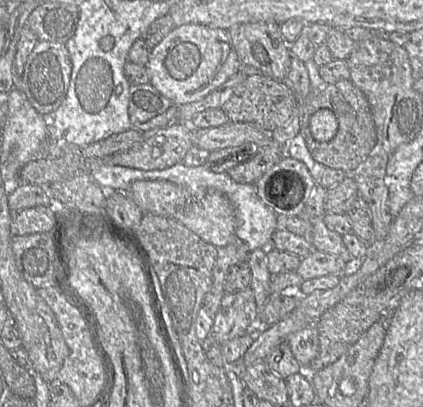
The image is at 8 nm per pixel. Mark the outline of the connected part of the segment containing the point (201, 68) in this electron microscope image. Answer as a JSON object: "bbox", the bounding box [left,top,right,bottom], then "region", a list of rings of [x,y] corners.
{"bbox":[146,24,243,106],"region":[[[185,24],[175,27],[151,50],[146,67],[149,82],[179,106],[201,100],[240,72],[243,64],[228,30]]]}

